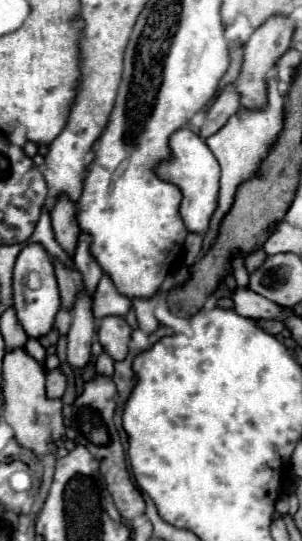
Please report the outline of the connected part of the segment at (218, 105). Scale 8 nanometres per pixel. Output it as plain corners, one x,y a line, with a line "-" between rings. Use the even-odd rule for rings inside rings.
227,86
227,88
219,94
219,98
215,100
215,104
209,108
207,118
205,118
205,124
203,124
203,128
201,128
201,136
203,136
203,138
209,138
209,136
213,136
215,132
219,132
219,130
227,124
227,120
229,120
239,108
241,108
241,104
239,104
239,94
235,92
233,86

